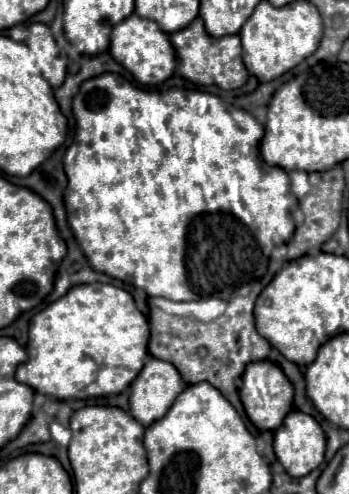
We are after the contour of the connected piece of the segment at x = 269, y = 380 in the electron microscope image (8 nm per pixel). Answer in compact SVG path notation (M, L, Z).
M270 360L250 362L246 366L242 382L244 384L242 384L242 390L240 390L240 398L242 398L242 404L246 408L248 418L260 430L276 430L282 424L284 416L292 410L292 398L294 398L292 382L284 376L284 372L280 372L280 366L272 364Z

